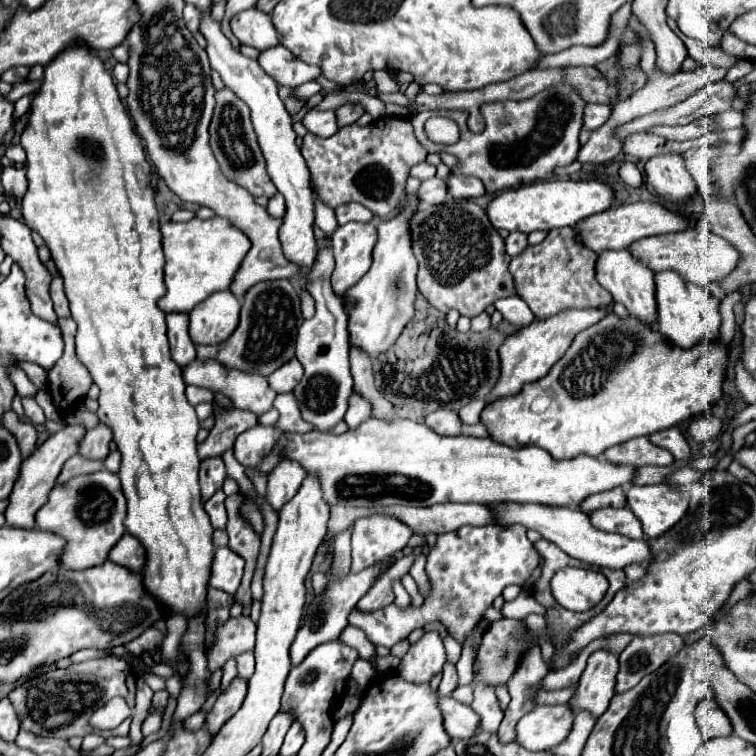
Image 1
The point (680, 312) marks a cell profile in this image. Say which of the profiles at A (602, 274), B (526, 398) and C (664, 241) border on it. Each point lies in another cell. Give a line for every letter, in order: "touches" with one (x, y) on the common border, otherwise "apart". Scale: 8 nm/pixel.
A: touches (655, 299)
B: touches (678, 346)
C: touches (685, 278)

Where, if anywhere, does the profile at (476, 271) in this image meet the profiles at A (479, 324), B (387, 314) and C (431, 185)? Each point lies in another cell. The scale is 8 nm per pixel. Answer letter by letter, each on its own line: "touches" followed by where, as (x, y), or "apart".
A: touches (478, 314)
B: touches (412, 248)
C: touches (436, 203)

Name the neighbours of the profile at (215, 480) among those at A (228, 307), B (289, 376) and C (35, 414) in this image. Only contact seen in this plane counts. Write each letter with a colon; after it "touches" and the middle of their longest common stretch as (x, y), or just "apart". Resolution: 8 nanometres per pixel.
A: apart
B: apart
C: apart

